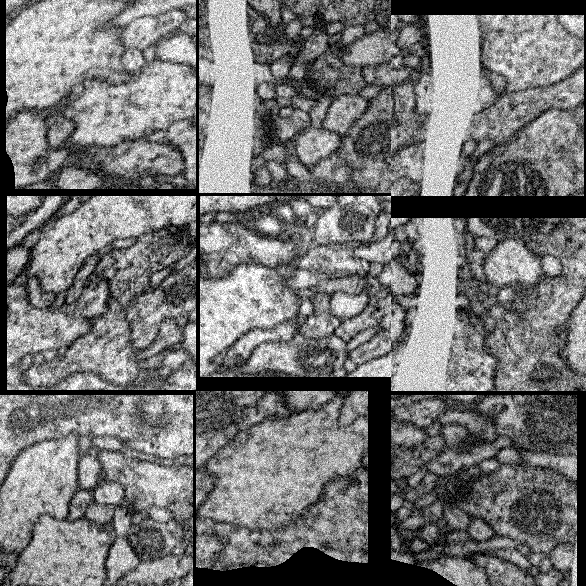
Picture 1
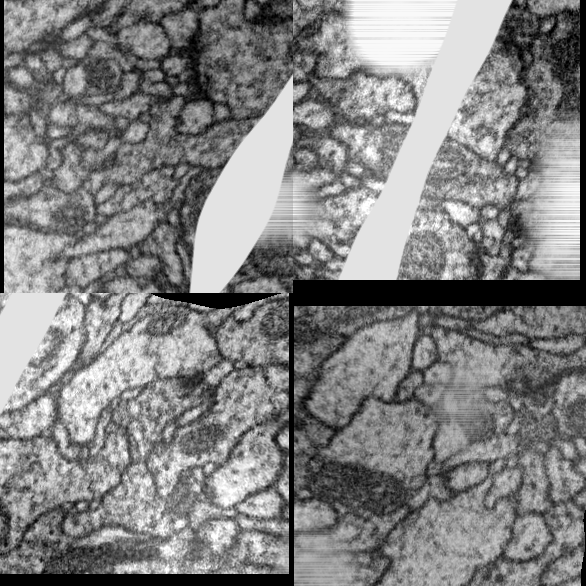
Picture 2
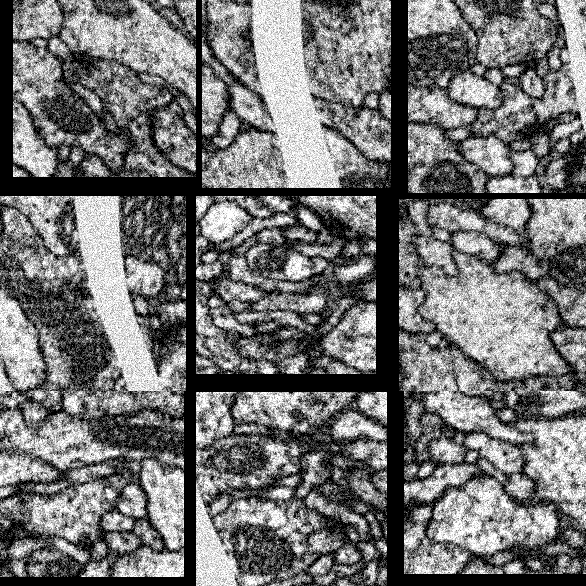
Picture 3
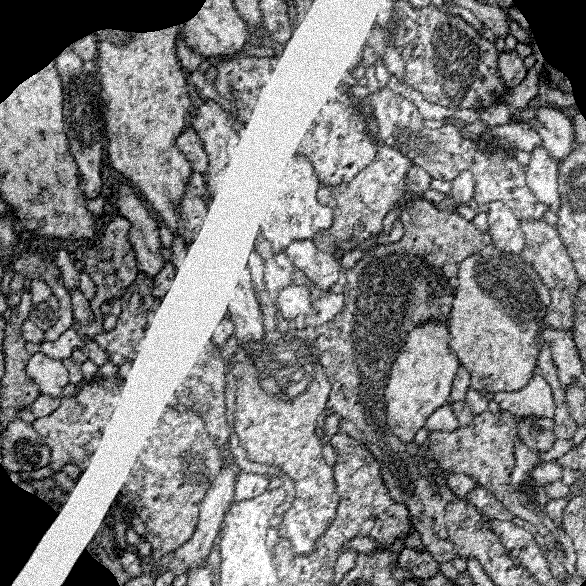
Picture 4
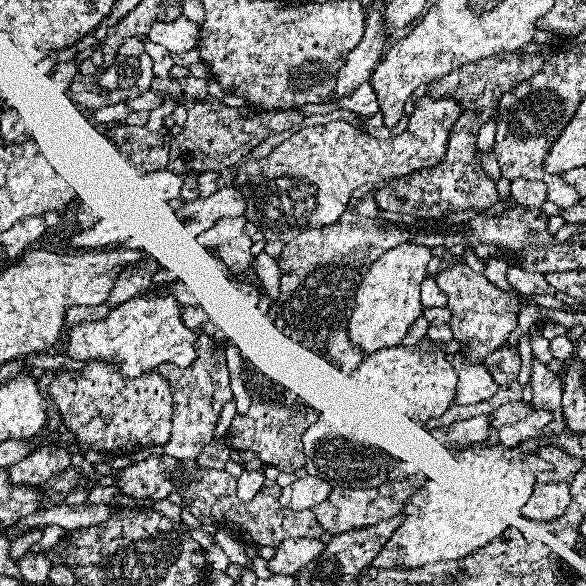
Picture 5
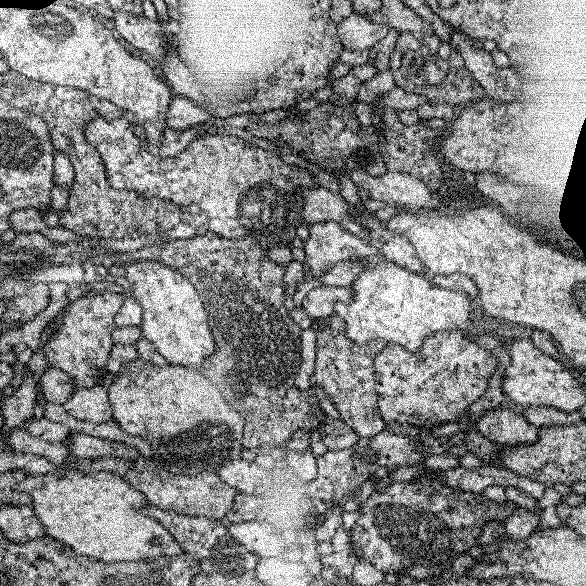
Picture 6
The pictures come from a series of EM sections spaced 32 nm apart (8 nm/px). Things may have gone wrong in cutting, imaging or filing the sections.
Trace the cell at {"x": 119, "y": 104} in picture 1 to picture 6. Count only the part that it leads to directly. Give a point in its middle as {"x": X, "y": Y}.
{"x": 403, "y": 309}

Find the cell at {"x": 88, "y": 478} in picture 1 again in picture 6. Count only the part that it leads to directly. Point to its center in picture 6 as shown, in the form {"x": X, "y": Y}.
{"x": 129, "y": 315}

